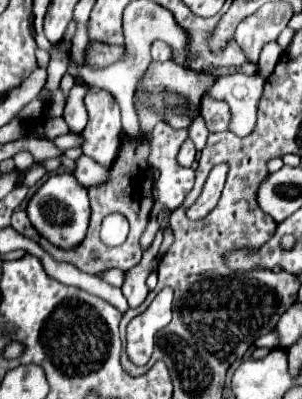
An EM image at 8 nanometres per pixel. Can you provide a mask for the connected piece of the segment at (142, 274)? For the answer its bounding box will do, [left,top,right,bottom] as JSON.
[122,230,163,308]

